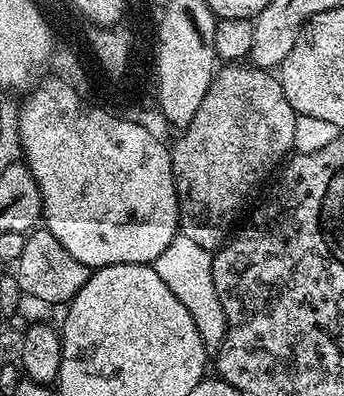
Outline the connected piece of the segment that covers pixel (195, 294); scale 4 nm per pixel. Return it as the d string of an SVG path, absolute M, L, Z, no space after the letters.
M181 234L174 237L173 242L158 255L154 261L153 271L165 282L168 290L176 294L179 302L192 314L196 326L202 335L202 341L207 346L221 345L226 338L226 319L216 294L216 286L212 282L210 269L211 253L205 252L192 238Z

